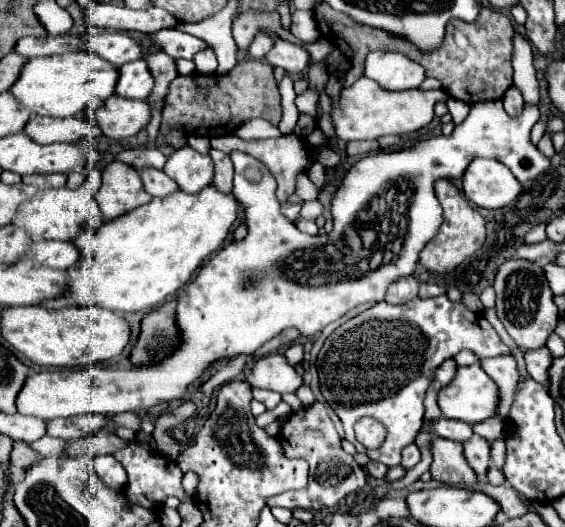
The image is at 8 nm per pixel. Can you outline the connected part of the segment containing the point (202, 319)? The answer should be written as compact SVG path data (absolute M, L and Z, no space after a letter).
M479 101L477 105L471 105L469 115L461 125L455 127L451 137L431 137L403 151L382 151L359 159L343 175L343 181L333 195L333 231L323 237L311 237L307 233L293 231L293 223L279 211L279 201L275 197L277 181L273 179L271 171L255 157L243 151L233 151L233 195L245 207L245 223L249 233L243 241L233 241L215 253L201 267L195 281L181 289L175 309L175 323L181 337L179 347L157 363L131 369L105 369L91 365L83 371L61 369L33 373L27 377L21 393L17 395L17 411L21 415L39 417L45 421L57 417L75 417L83 413L101 413L113 417L125 411L147 411L159 403L183 399L187 389L199 381L211 365L223 365L239 355L251 357L265 341L273 339L287 327L297 327L301 335L315 337L325 325L337 321L349 309L361 303L383 301L389 283L415 273L421 249L435 237L443 223L441 205L433 191L433 183L437 179L463 177L465 169L475 157L491 157L505 163L521 183L527 183L529 179L535 179L549 169L549 159L537 149L537 145L531 143L531 129L539 121L539 115L539 105L527 103L521 115L511 117L503 109L501 101Z

